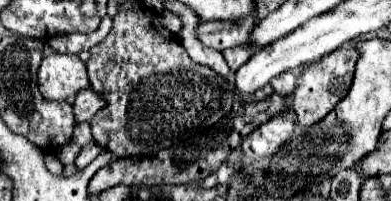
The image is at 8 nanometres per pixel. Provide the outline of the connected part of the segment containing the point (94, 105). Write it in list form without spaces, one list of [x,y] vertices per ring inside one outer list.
[[[86,87],[86,89],[78,91],[78,95],[76,95],[74,117],[76,117],[76,121],[88,121],[104,107],[106,107],[106,99],[102,95],[98,95],[92,87]]]

